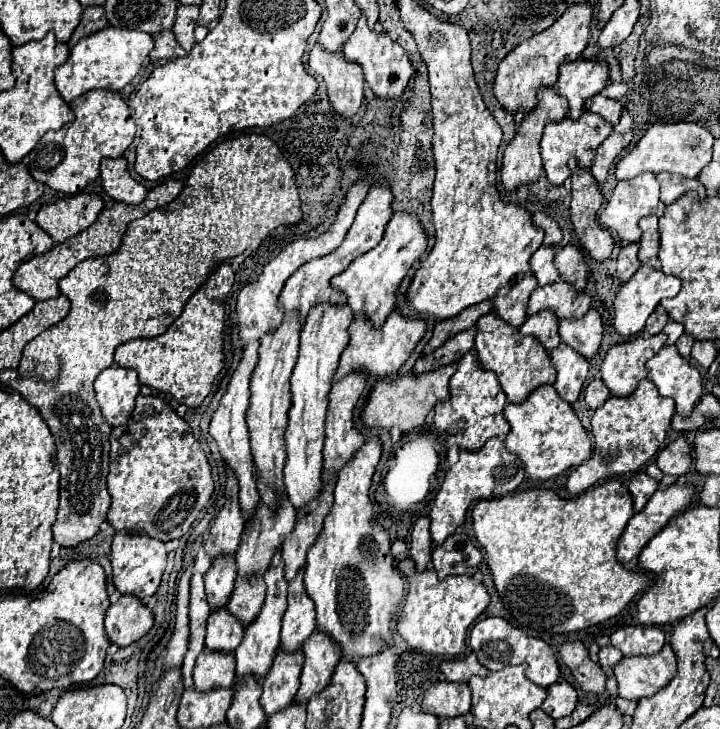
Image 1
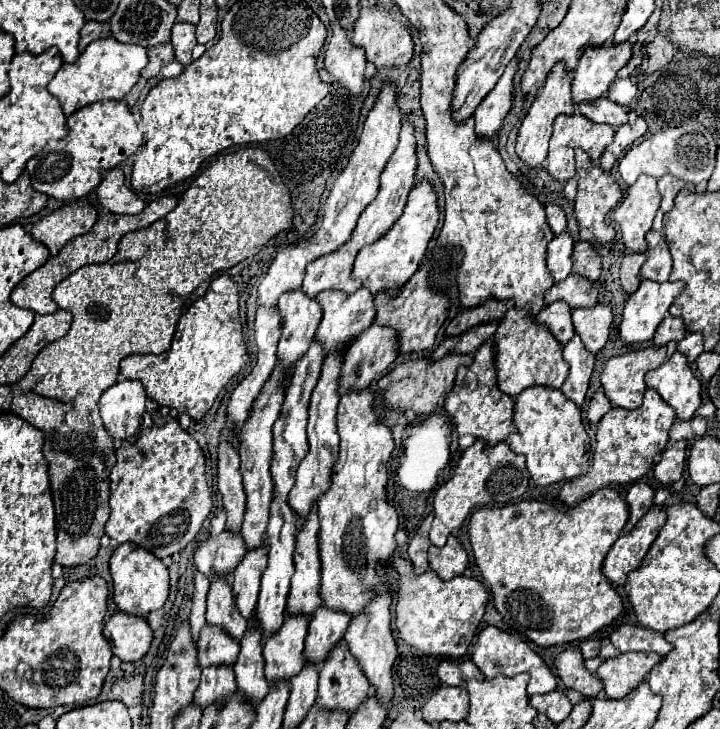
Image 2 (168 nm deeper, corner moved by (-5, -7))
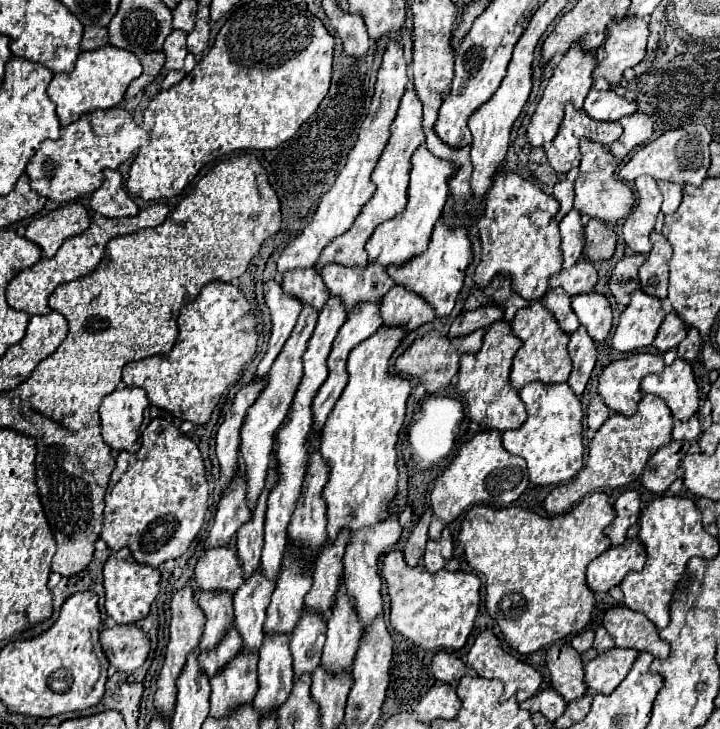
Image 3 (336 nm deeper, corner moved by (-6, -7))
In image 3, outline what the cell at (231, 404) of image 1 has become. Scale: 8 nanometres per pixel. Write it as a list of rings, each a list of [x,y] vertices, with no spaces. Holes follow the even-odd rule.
[[[267,280],[265,282],[265,302],[271,310],[273,330],[271,330],[267,354],[259,362],[257,378],[263,378],[269,372],[269,368],[271,368],[273,360],[277,358],[277,354],[281,352],[285,340],[291,336],[291,330],[293,330],[293,326],[299,318],[301,308],[303,308],[303,304],[299,300],[293,300],[293,296],[283,292],[283,288],[277,280]]]

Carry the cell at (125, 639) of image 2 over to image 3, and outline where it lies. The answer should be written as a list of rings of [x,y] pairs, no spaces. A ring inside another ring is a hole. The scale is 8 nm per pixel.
[[[135,624],[113,626],[101,632],[101,648],[111,666],[131,672],[147,660],[149,638]]]

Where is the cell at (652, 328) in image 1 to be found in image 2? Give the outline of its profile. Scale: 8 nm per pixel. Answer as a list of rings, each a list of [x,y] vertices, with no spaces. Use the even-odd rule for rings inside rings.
[[[668,314],[668,316],[662,320],[662,324],[656,328],[652,342],[654,342],[656,346],[666,346],[670,340],[680,342],[684,336],[686,336],[684,322],[682,322],[680,318],[676,318],[676,316],[670,316],[670,314]]]

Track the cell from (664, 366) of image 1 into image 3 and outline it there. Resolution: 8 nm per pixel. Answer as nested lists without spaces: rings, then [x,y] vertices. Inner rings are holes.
[[[675,358],[671,366],[665,366],[661,374],[645,376],[641,392],[655,394],[665,400],[675,420],[689,420],[699,408],[699,388],[691,370],[691,364],[683,358]]]

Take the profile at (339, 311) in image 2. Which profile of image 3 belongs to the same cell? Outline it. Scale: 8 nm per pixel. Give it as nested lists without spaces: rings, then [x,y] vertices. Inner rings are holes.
[[[369,262],[365,268],[341,268],[341,264],[329,264],[321,276],[329,292],[343,300],[347,312],[351,312],[357,302],[381,300],[395,286],[381,264]]]

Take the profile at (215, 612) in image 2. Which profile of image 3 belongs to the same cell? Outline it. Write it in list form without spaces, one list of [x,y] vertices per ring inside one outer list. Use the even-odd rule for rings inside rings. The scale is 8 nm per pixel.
[[[233,546],[205,550],[195,566],[195,580],[201,590],[235,592],[243,584],[241,560],[237,560],[237,550]]]

